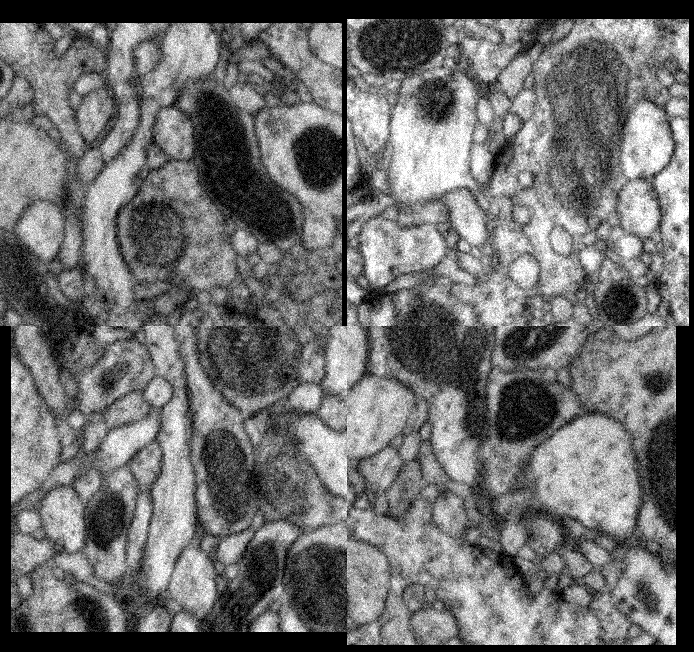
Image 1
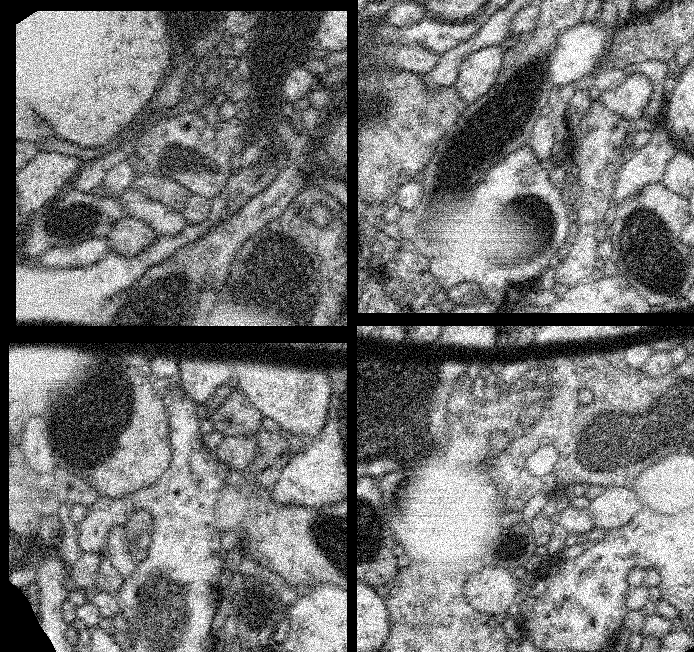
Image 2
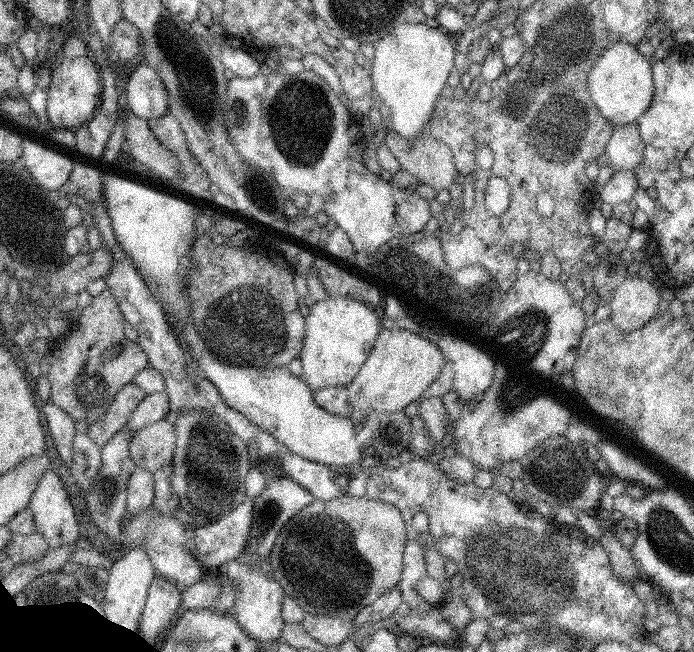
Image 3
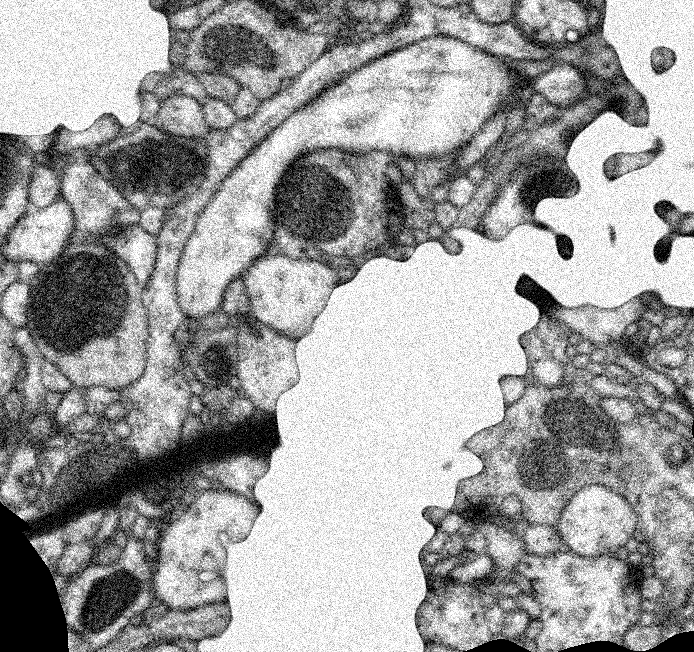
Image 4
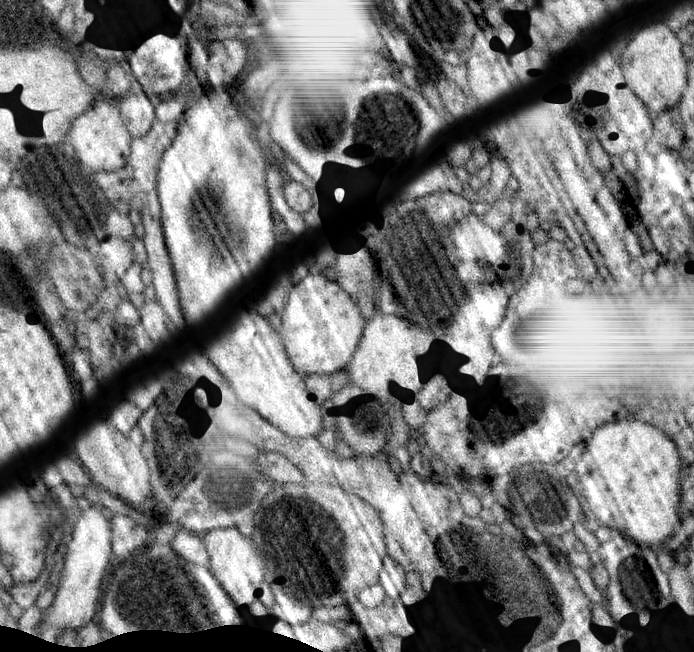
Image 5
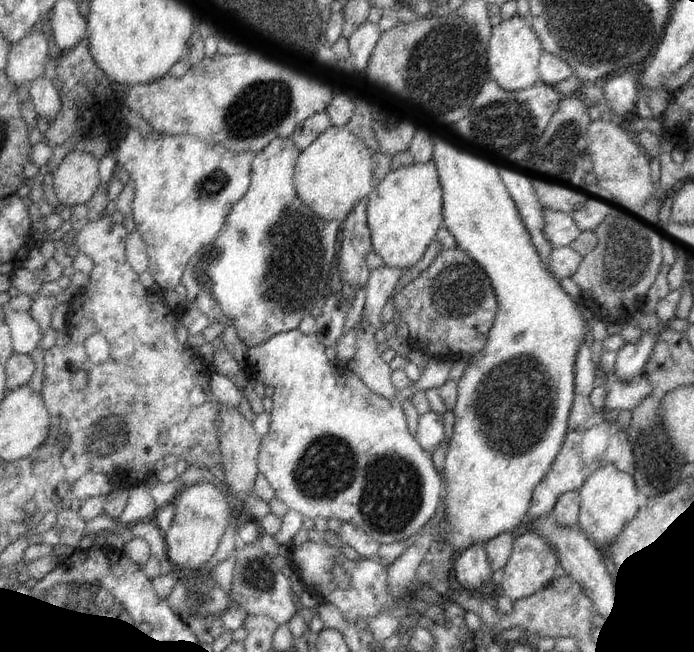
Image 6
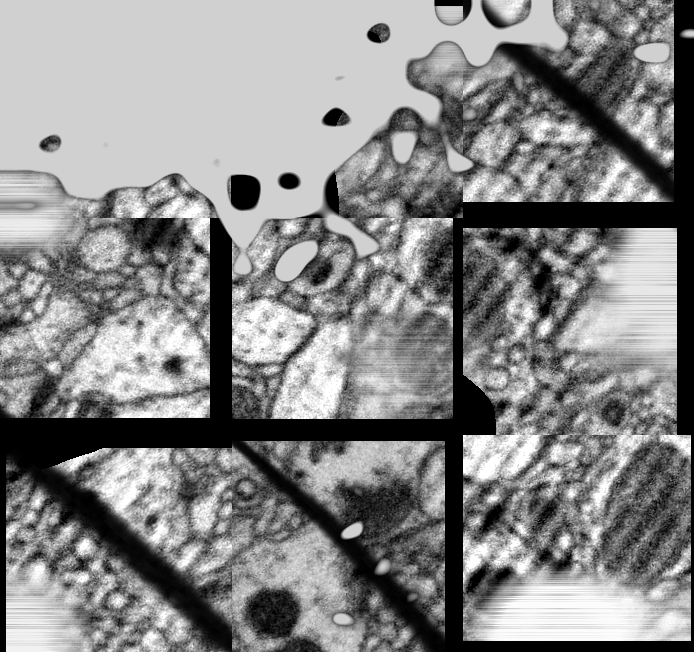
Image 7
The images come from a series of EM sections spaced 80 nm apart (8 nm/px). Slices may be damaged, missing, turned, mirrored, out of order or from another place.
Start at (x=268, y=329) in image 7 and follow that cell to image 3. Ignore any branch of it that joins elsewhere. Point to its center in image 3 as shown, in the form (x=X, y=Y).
(x=340, y=334)

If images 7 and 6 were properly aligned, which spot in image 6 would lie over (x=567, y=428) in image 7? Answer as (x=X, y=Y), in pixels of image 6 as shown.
(x=252, y=622)

